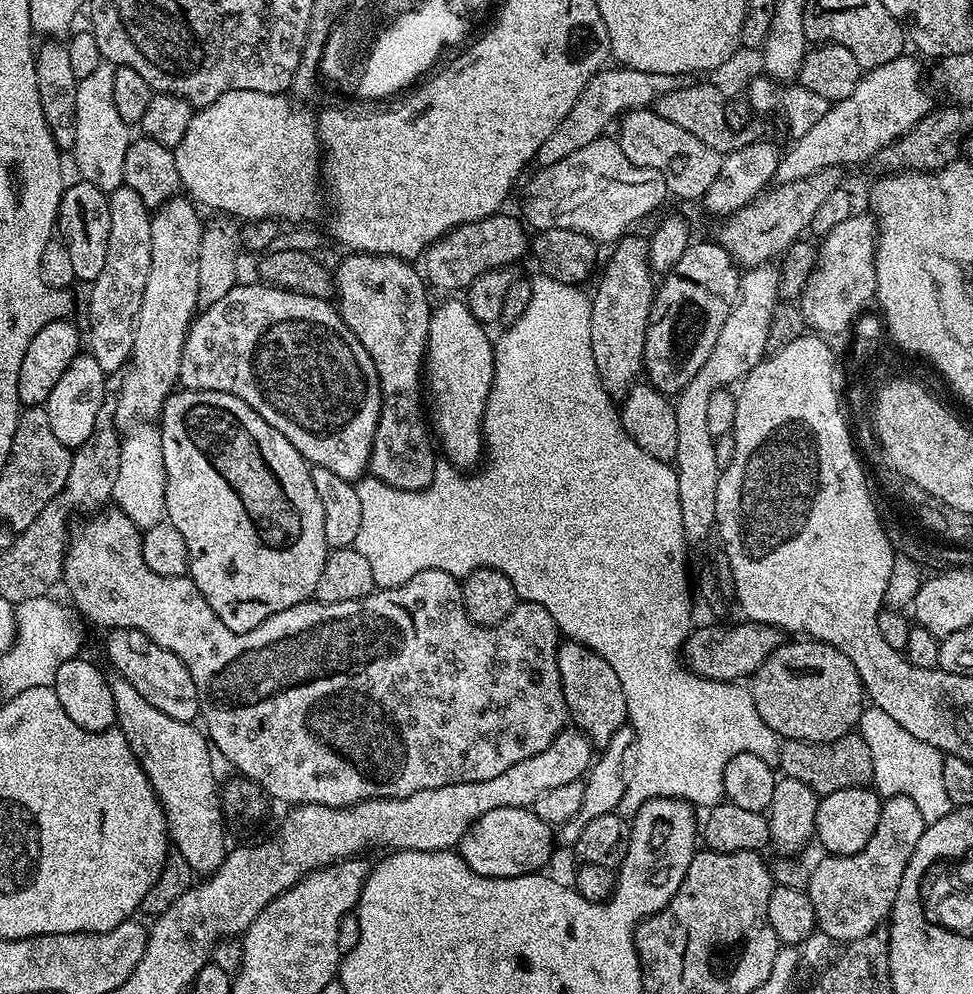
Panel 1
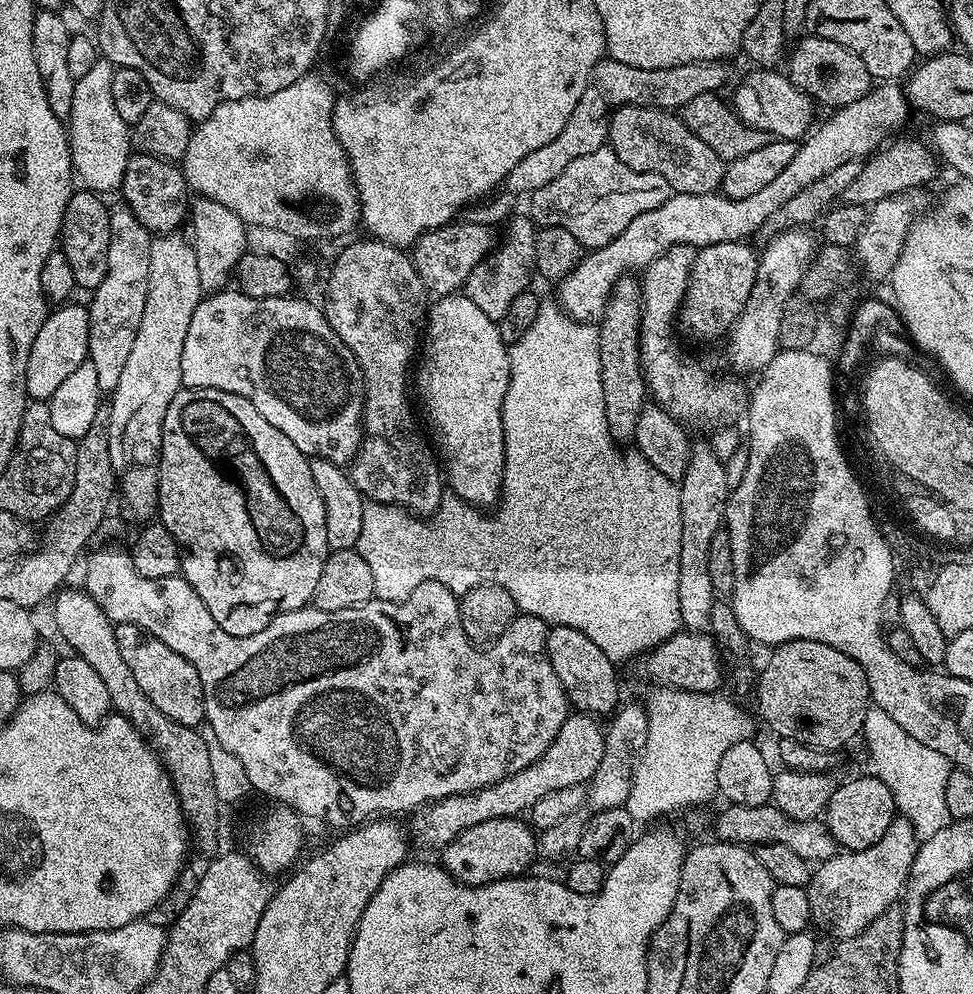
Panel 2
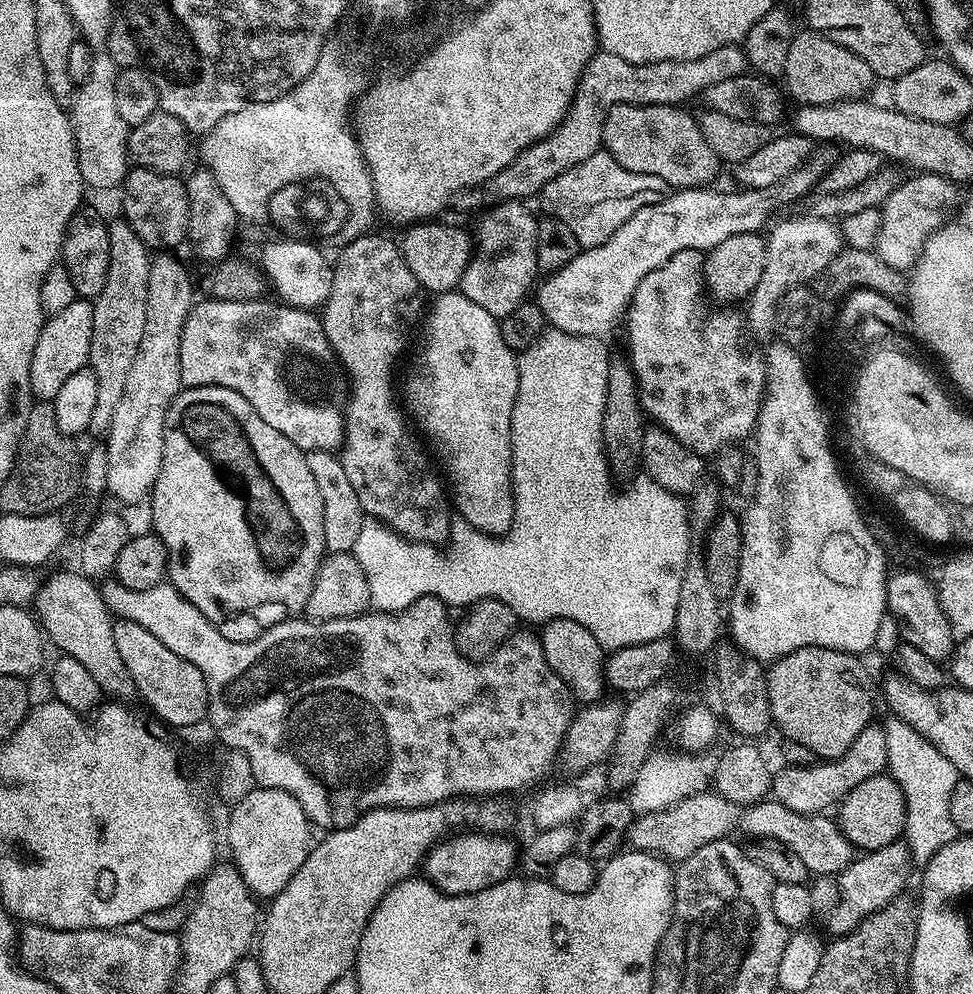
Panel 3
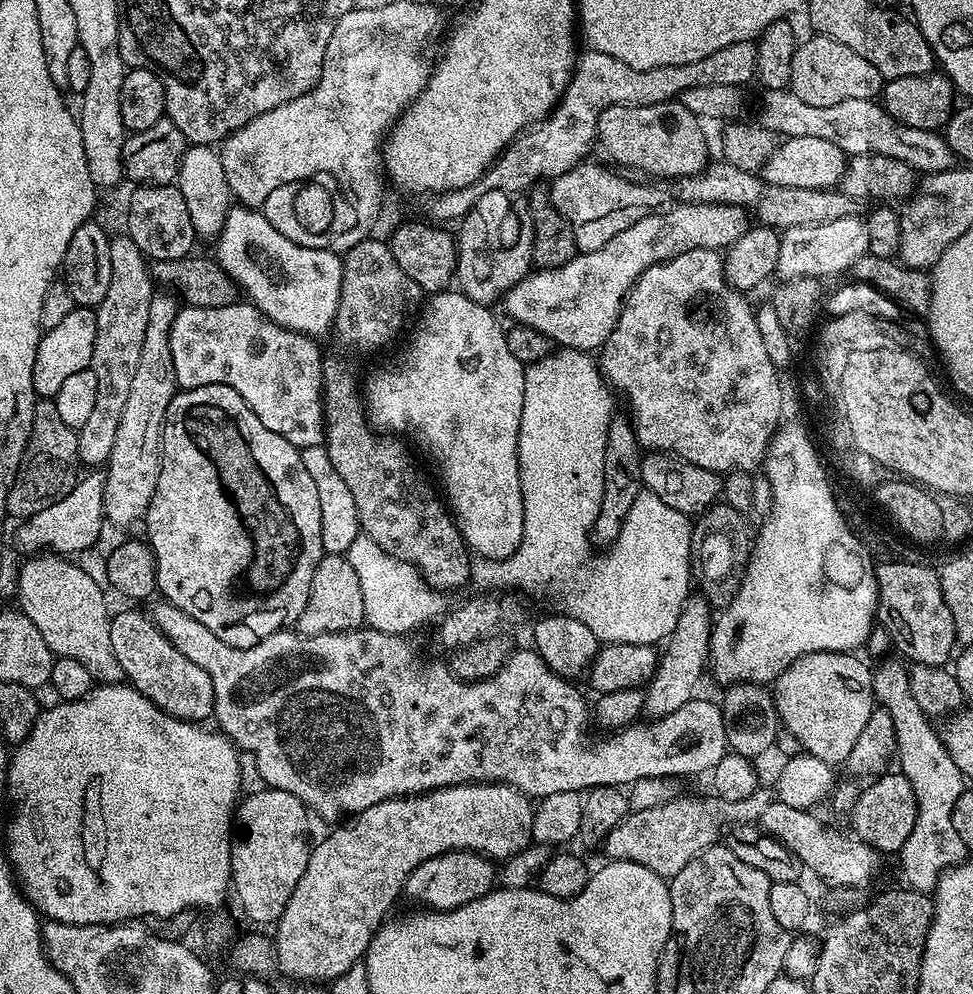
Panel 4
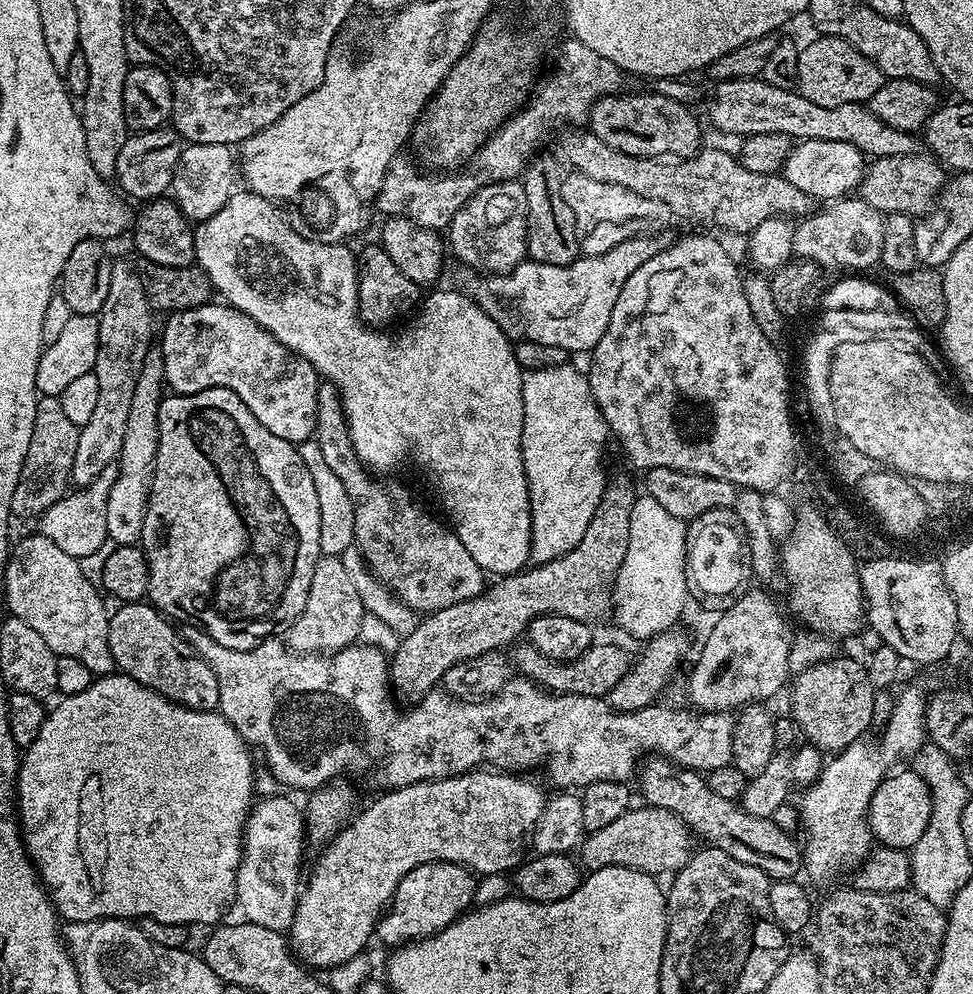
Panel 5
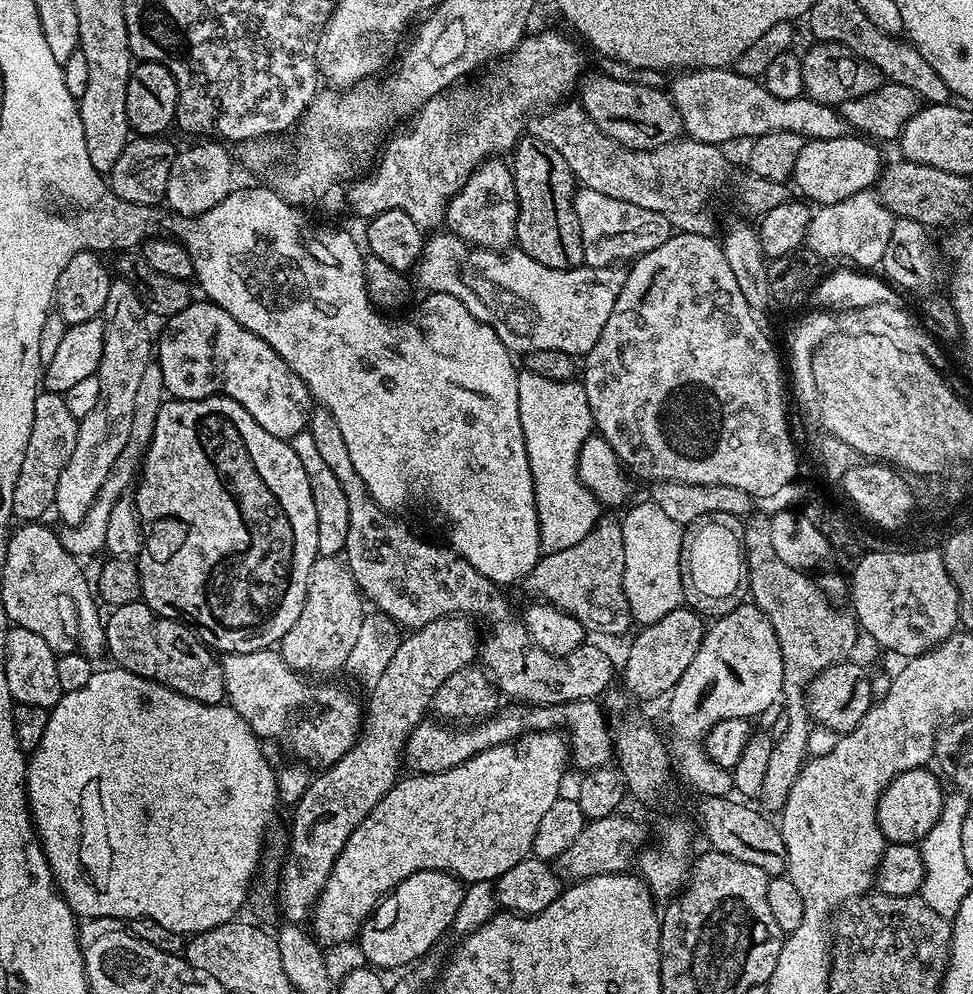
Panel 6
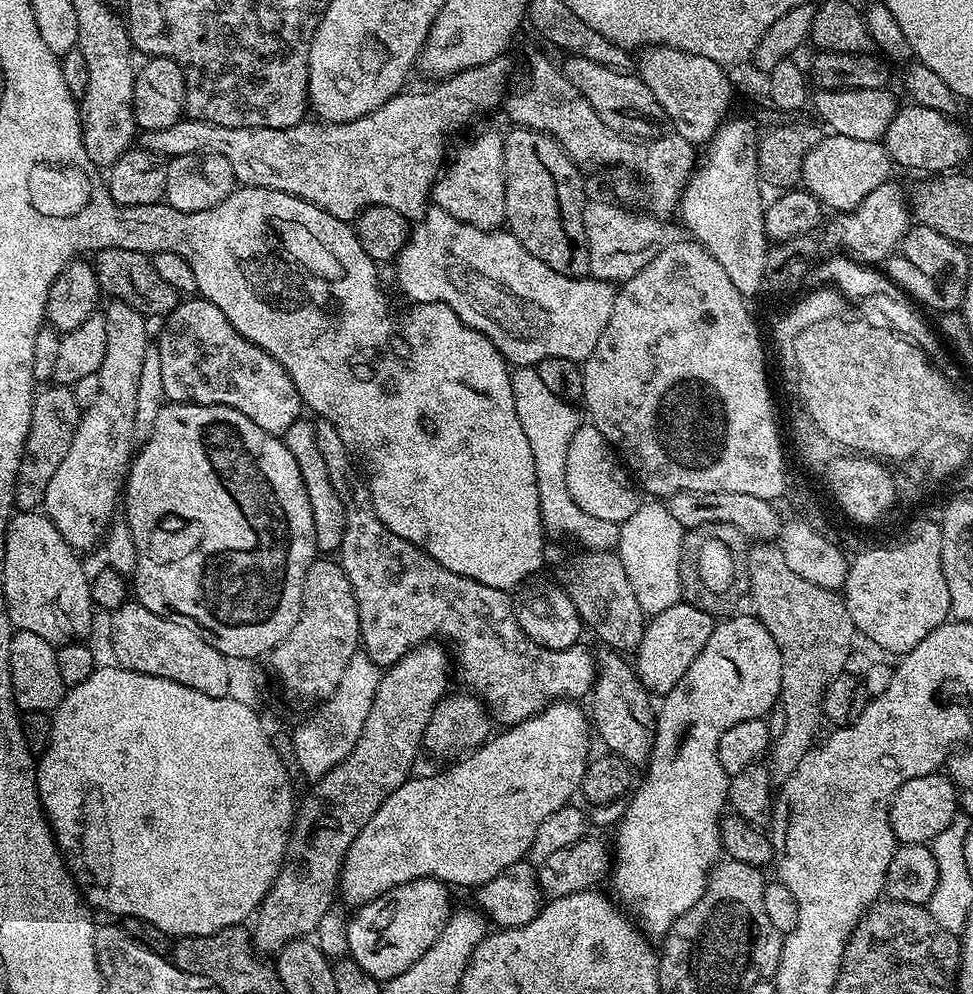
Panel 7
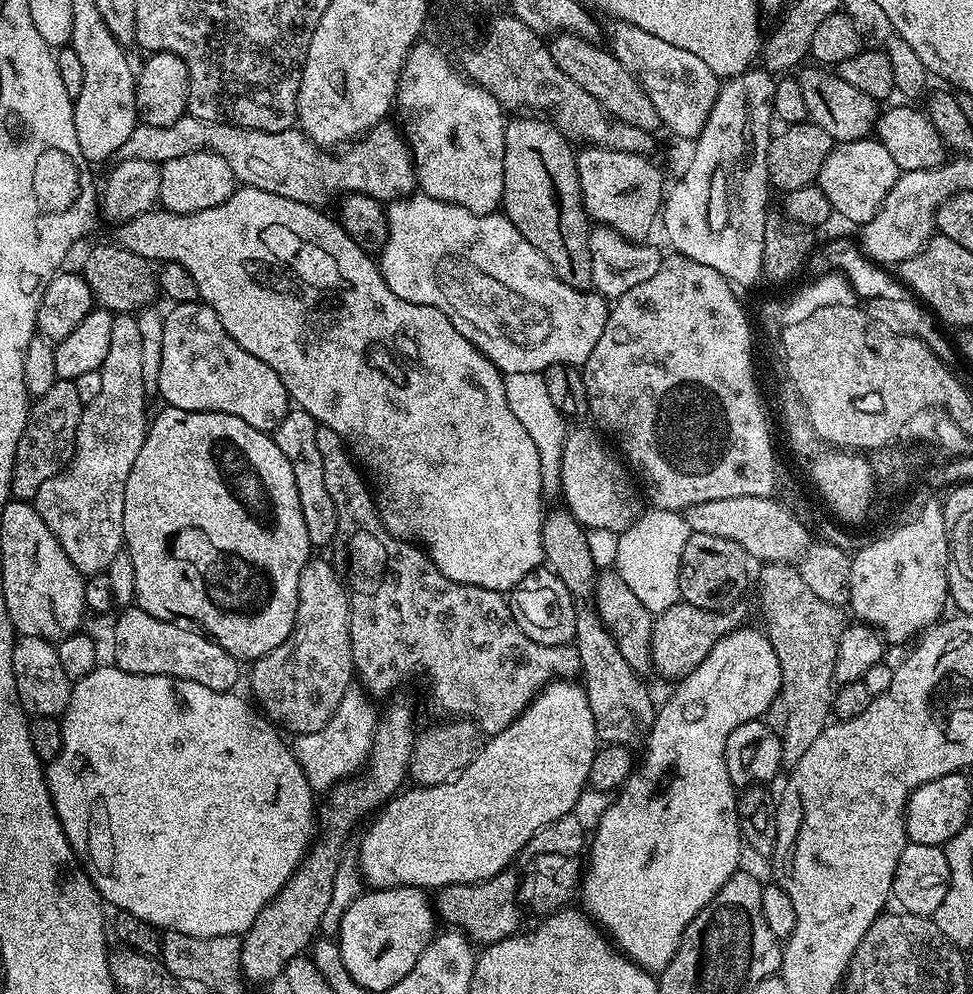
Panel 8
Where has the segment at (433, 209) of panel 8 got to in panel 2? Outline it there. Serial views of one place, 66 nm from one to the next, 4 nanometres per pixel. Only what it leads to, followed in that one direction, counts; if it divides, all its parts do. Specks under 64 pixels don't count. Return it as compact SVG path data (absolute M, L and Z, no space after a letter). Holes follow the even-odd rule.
M881 83L858 98L856 102L850 102L845 108L835 109L821 124L819 121L808 135L799 141L794 158L790 158L790 164L781 170L763 190L758 190L758 194L750 194L750 198L730 198L716 192L707 192L706 194L677 192L666 202L662 202L662 206L658 206L654 210L646 210L646 214L638 214L638 218L634 218L634 222L630 222L630 226L626 226L626 230L622 230L622 234L618 234L618 238L614 238L614 242L601 248L591 249L581 259L580 264L574 266L572 273L559 281L558 303L560 307L575 320L599 321L600 317L604 315L604 307L608 301L608 295L612 293L612 287L623 276L629 275L630 270L636 270L632 268L637 268L637 270L647 268L650 262L654 262L654 258L660 256L670 246L689 244L691 248L699 250L718 242L743 241L745 238L750 238L748 236L752 235L771 215L779 213L783 204L790 198L794 198L794 194L798 194L798 190L806 190L806 186L818 182L818 178L822 178L822 174L830 174L830 170L842 166L842 162L863 161L893 135L891 132L895 128L903 126L904 119L907 118L908 112L910 113L910 105L905 89L901 85L899 88L897 84L899 83Z

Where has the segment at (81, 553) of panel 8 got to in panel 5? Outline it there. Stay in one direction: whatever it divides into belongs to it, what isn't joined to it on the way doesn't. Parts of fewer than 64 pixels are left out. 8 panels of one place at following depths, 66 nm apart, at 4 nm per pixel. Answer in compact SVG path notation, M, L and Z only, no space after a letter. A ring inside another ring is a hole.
M117 259L112 265L112 273L110 274L110 291L107 292L106 302L102 302L102 310L98 314L98 350L96 351L96 366L94 369L98 378L98 403L95 406L94 415L91 416L90 422L79 425L78 450L74 450L74 466L72 467L71 483L73 485L87 486L90 482L94 482L94 478L98 478L98 474L102 474L102 470L113 467L117 463L120 451L122 450L122 438L126 438L126 422L130 422L130 406L134 402L134 386L138 386L138 374L142 370L142 362L146 362L149 351L154 344L152 317L154 317L154 311L145 290L143 290L142 279L139 278L137 269L132 264L130 266L126 261Z

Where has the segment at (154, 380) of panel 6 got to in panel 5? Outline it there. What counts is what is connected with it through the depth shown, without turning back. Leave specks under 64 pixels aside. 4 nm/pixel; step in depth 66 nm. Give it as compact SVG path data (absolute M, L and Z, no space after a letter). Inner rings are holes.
M116 468L102 470L94 482L90 482L83 490L69 491L54 506L50 506L38 517L39 535L50 538L54 546L66 550L66 554L77 558L92 556L103 544L109 543L106 530L106 502L110 499L110 488L116 481Z

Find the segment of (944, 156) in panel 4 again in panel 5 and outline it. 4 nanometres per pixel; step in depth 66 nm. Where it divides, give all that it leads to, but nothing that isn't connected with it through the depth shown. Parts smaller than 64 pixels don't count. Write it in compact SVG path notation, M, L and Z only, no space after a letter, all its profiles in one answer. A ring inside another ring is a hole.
M763 78L754 80L721 80L715 85L716 93L708 104L708 120L720 132L728 136L753 136L754 134L786 134L793 141L821 140L822 142L850 142L865 157L878 156L911 156L917 151L917 137L911 132L894 130L886 126L864 104L847 104L846 106L814 106L810 98L802 98L802 94L791 88L770 86Z

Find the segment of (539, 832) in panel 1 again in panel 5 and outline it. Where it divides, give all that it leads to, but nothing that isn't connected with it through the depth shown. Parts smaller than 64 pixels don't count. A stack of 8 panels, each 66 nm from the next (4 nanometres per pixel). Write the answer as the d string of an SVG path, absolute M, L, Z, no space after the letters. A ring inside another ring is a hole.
M449 860L418 865L410 870L410 874L406 874L406 878L402 878L402 882L398 882L386 914L381 915L380 923L376 925L375 939L380 939L384 944L399 946L436 935L473 907L476 881L477 877L464 865Z

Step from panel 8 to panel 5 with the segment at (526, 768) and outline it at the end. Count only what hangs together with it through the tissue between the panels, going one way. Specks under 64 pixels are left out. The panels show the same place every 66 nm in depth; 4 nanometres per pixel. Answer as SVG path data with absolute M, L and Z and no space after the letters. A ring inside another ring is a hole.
M473 770L464 772L460 776L451 776L441 780L427 780L417 784L408 784L404 788L394 788L380 794L384 796L378 797L369 808L362 809L363 807L361 807L358 814L353 815L352 819L341 828L340 833L319 853L319 856L321 855L320 861L317 862L312 877L309 880L307 877L306 883L299 893L296 913L293 916L293 924L290 929L290 944L295 955L312 970L317 970L316 968L327 970L342 962L348 962L350 958L361 955L365 951L364 947L367 946L368 939L370 941L373 939L376 925L380 923L382 913L387 909L393 894L396 893L398 882L402 882L402 878L406 878L406 874L410 874L410 870L414 870L420 864L429 864L435 860L449 860L455 864L464 865L465 868L480 876L489 876L495 872L508 874L519 868L529 855L532 835L536 829L538 818L544 809L546 799L546 792L543 792L534 781L527 780L524 776L527 775L513 774L508 770Z

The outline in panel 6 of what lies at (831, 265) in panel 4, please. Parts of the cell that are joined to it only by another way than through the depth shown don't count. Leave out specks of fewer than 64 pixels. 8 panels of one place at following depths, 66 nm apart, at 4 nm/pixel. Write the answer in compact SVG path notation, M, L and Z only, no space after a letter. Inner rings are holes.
M875 191L859 192L842 202L819 205L812 213L806 247L821 258L845 256L857 269L872 270L883 261L894 217Z

